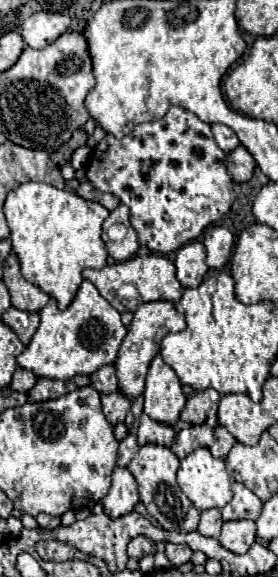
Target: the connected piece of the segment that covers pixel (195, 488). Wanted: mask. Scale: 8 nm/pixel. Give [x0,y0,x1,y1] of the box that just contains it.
[178,448,232,512]

